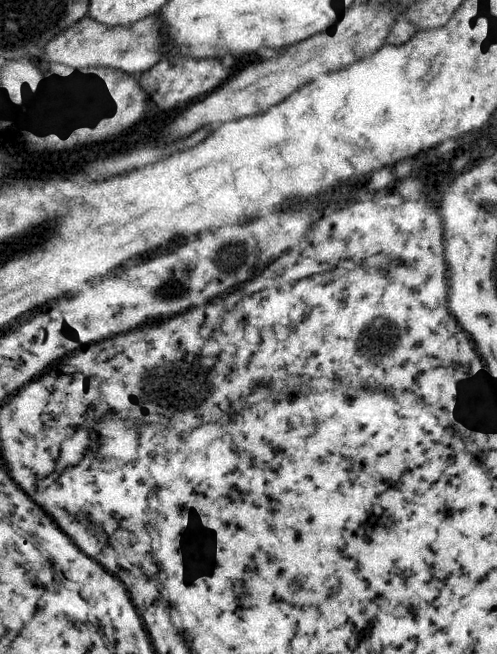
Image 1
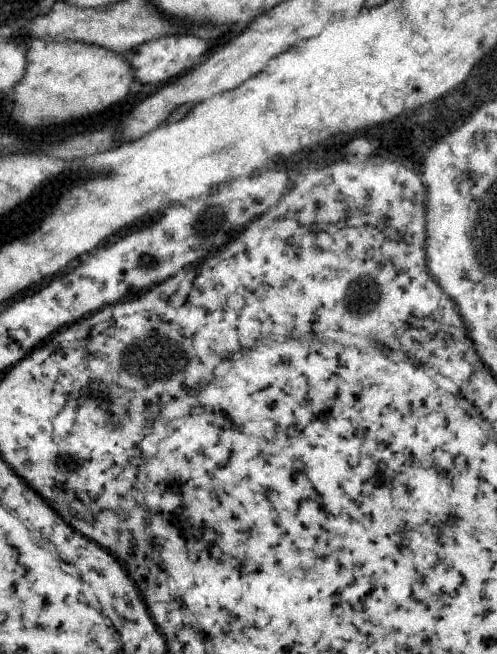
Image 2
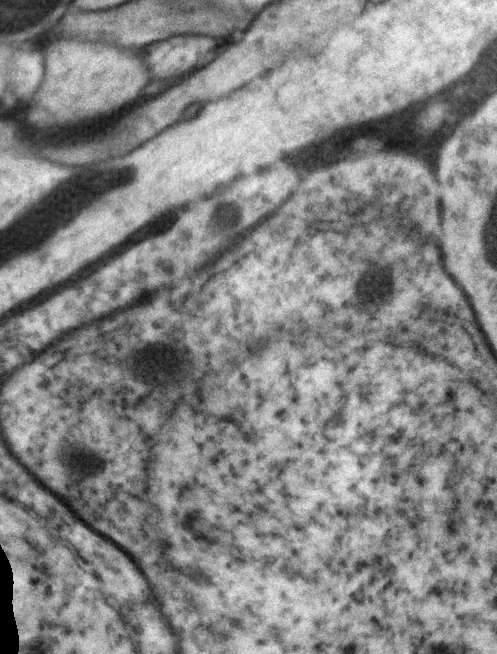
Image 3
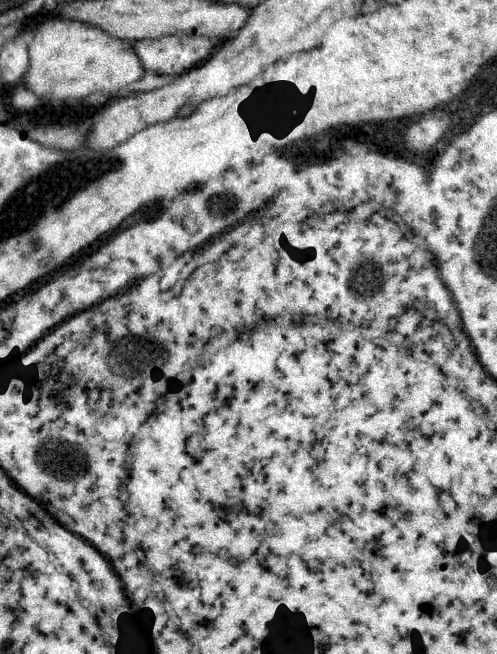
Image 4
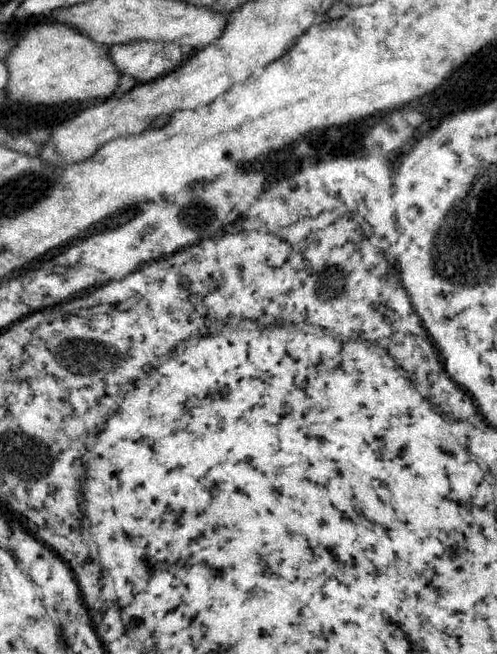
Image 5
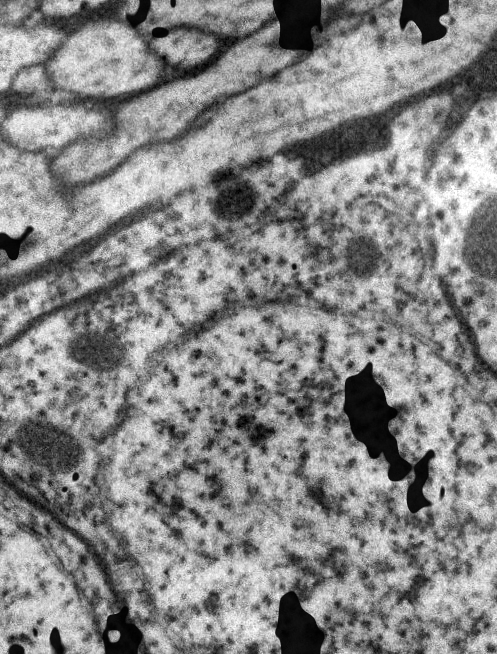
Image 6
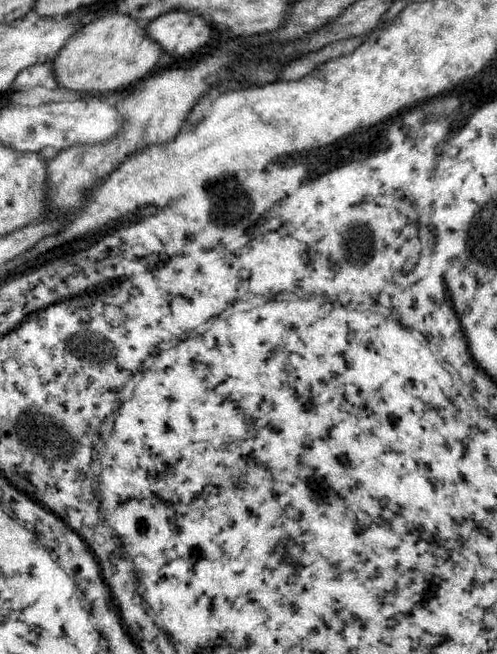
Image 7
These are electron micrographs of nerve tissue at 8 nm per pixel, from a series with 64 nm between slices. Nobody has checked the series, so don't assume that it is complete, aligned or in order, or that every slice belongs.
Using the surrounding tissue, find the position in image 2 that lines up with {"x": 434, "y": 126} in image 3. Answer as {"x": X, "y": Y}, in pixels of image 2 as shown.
{"x": 424, "y": 132}

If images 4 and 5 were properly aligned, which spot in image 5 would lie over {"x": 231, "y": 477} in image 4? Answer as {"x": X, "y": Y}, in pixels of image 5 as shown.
{"x": 194, "y": 481}

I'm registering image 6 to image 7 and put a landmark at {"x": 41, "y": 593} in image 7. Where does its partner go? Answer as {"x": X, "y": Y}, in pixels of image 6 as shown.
{"x": 40, "y": 593}

